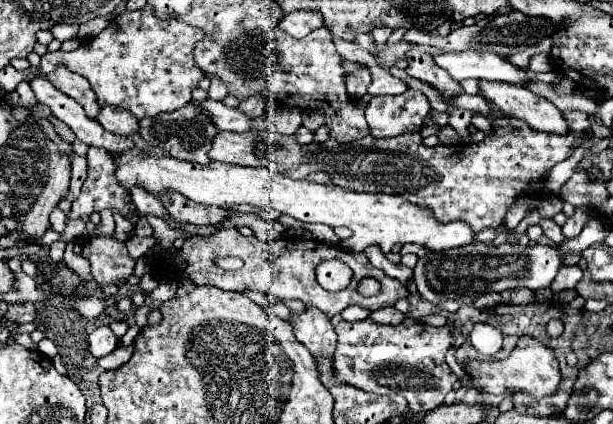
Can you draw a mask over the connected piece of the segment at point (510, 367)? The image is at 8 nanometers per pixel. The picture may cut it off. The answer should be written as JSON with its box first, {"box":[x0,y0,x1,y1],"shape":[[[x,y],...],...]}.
{"box":[465,336,561,400],"shape":[[[523,336],[517,346],[513,348],[513,352],[509,354],[507,360],[499,360],[499,362],[479,362],[479,360],[471,360],[469,364],[465,364],[465,370],[473,376],[473,382],[479,390],[483,392],[491,392],[497,396],[503,394],[517,394],[523,392],[525,396],[533,398],[533,400],[543,400],[547,396],[553,396],[559,388],[561,382],[561,372],[559,372],[559,362],[553,354],[553,350],[529,336]]]}

